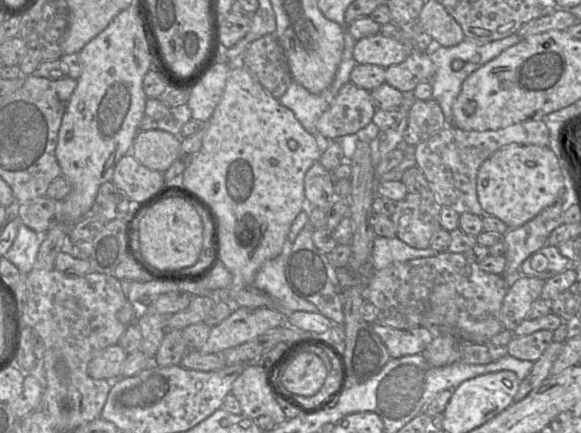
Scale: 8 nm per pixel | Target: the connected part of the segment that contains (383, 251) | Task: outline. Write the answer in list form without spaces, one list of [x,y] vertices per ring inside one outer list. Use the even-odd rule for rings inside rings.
[[[375,236],[372,251],[372,269],[380,270],[395,262],[406,262],[421,257],[433,257],[438,253],[428,247],[426,249],[415,249],[399,238]]]

